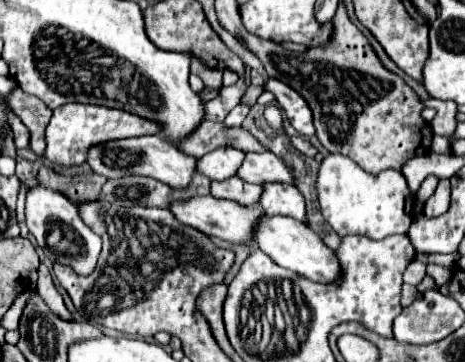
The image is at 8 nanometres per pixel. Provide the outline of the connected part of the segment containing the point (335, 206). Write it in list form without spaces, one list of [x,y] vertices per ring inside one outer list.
[[[334,156],[330,162],[328,162],[328,158],[324,158],[322,164],[320,164],[316,188],[318,188],[322,216],[328,220],[328,224],[340,236],[360,234],[360,236],[368,236],[368,238],[374,238],[374,240],[382,240],[382,238],[388,238],[388,236],[394,236],[394,234],[406,234],[406,230],[410,228],[410,222],[412,222],[412,216],[414,216],[414,210],[412,210],[414,202],[410,198],[408,184],[398,170],[384,170],[384,172],[374,176],[374,174],[362,170],[356,162],[352,162],[346,156]]]

